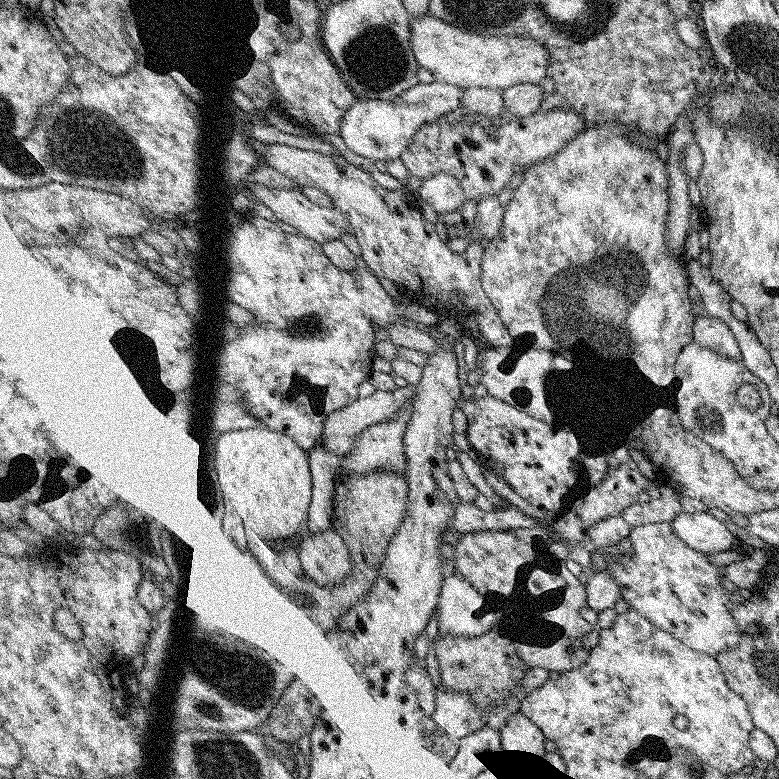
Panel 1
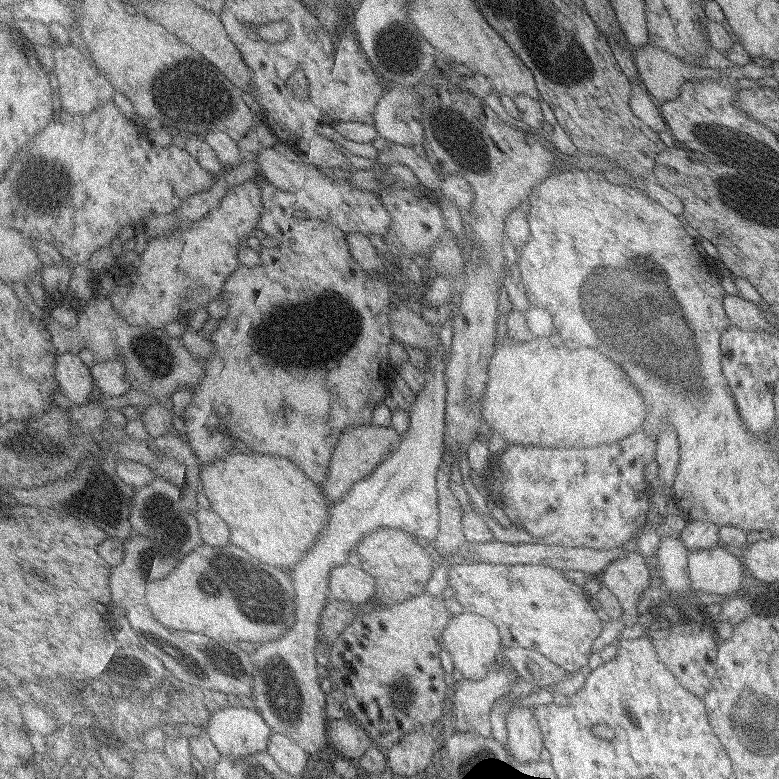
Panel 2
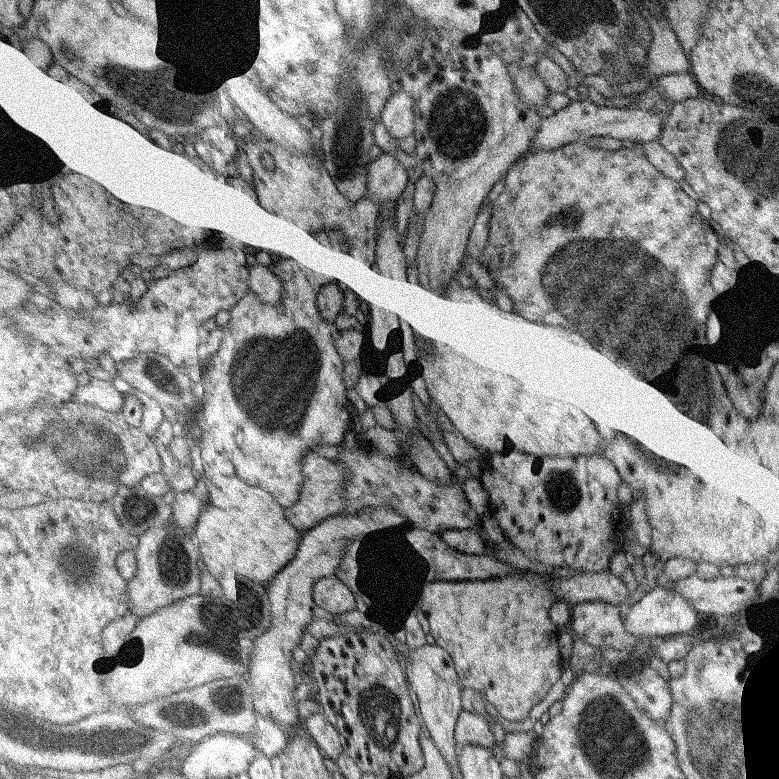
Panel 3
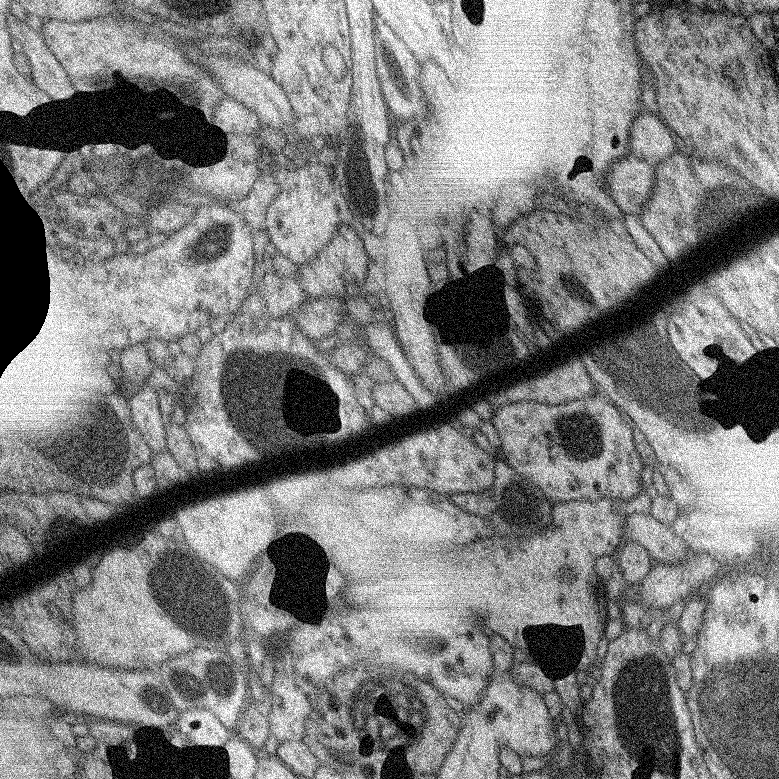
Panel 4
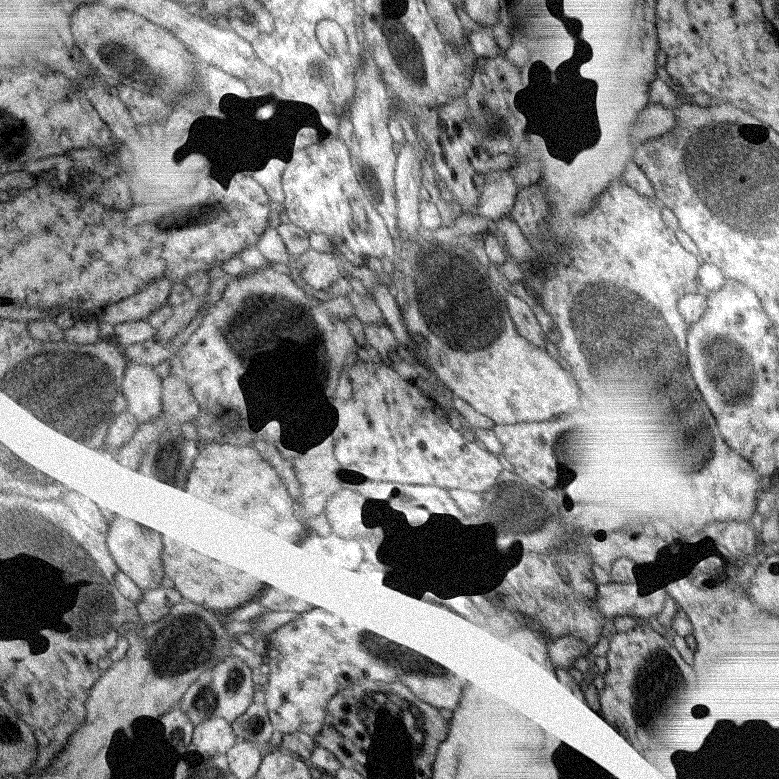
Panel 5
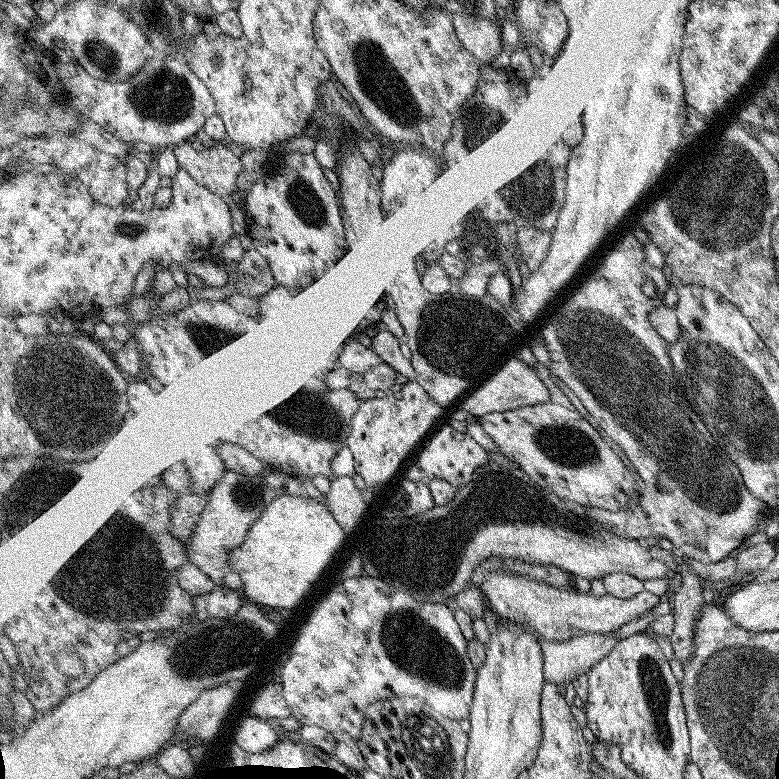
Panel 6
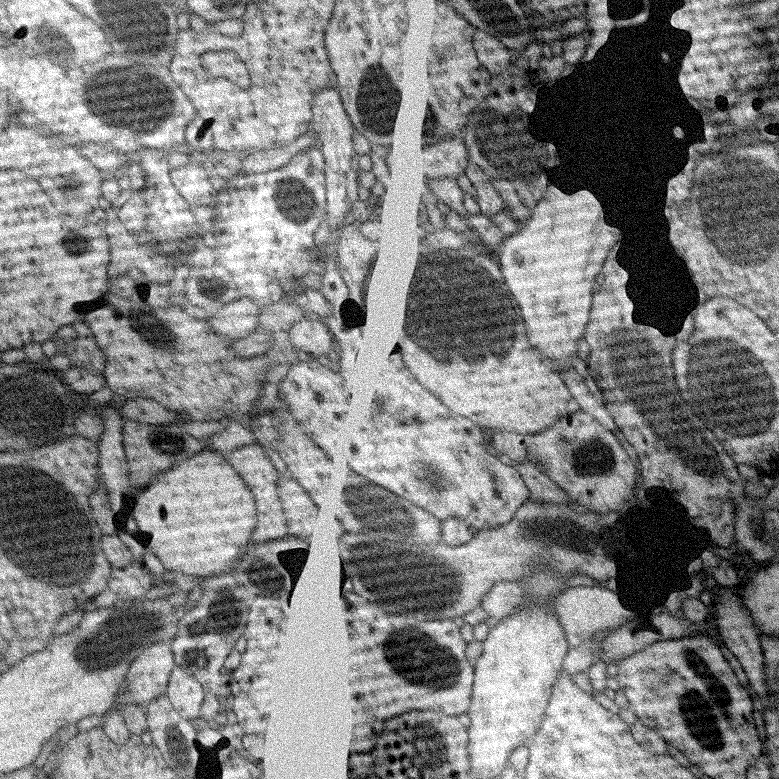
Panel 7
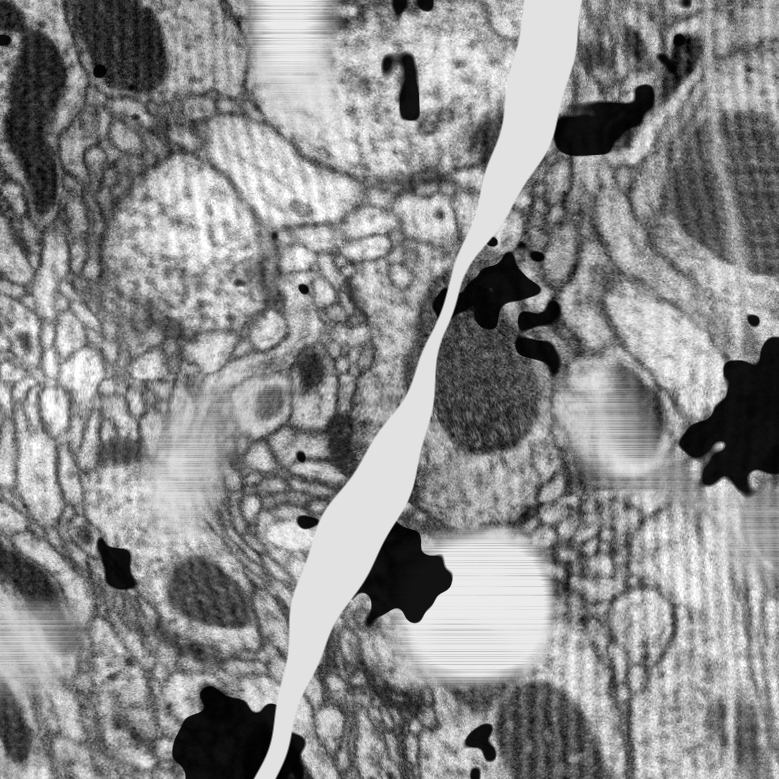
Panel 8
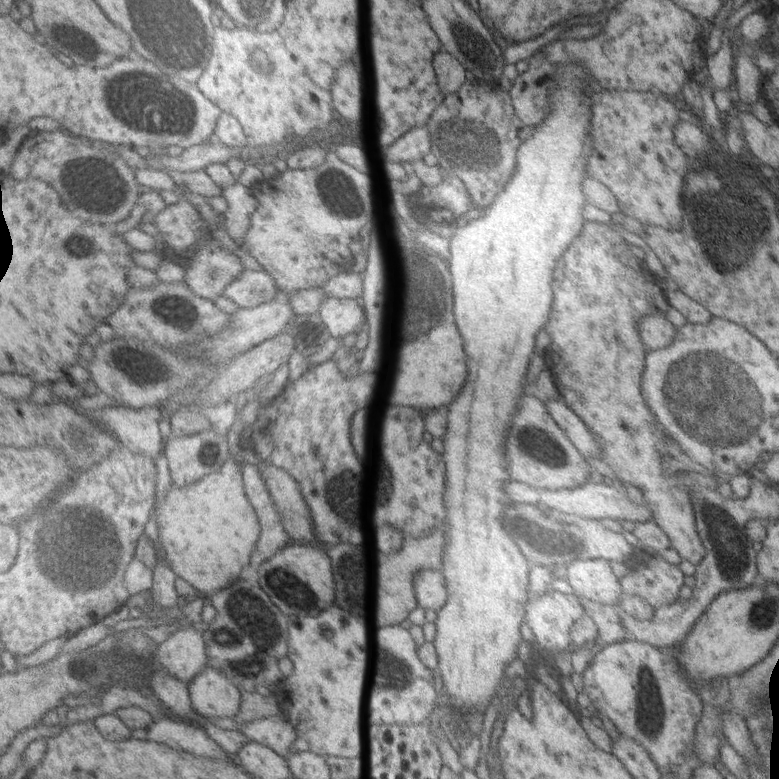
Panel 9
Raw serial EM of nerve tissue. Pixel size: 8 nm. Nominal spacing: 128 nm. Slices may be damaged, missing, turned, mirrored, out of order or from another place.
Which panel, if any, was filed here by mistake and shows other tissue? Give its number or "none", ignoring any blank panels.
8

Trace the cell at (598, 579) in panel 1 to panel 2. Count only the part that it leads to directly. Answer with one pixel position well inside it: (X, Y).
(628, 577)

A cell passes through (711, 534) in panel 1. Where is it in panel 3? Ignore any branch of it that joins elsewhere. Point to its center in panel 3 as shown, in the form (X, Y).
(655, 613)

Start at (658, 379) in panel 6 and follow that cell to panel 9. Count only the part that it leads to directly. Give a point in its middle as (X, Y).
(596, 363)

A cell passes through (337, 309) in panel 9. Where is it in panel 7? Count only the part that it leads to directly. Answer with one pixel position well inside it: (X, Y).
(312, 339)

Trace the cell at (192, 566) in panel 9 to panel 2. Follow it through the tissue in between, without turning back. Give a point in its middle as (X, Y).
(272, 508)

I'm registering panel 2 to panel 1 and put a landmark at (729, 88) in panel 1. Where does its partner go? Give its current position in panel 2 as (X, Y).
(703, 168)

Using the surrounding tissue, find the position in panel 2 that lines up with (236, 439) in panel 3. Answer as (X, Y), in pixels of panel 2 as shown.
(247, 398)

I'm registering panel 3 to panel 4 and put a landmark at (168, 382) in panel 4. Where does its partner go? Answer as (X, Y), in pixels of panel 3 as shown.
(167, 401)

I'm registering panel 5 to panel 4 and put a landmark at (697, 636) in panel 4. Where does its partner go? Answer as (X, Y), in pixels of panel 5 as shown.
(703, 639)

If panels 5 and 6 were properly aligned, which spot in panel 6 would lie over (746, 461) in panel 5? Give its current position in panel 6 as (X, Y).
(776, 504)

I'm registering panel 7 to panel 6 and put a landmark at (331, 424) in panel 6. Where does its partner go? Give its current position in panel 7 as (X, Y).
(264, 389)

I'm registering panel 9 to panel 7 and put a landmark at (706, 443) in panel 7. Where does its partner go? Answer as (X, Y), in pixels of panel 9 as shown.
(684, 455)

